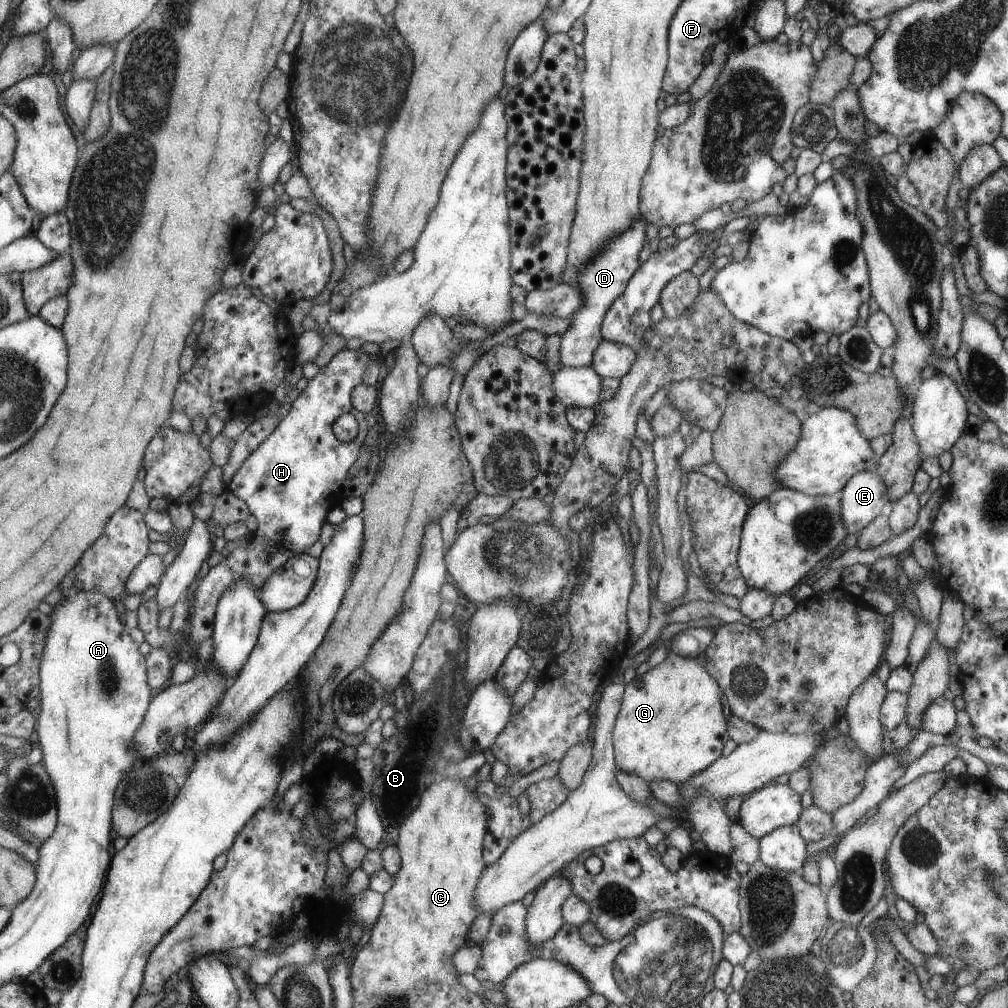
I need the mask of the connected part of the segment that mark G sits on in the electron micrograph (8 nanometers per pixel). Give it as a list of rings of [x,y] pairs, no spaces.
[[[668,650],[665,659],[655,667],[650,667],[647,672],[642,675],[635,675],[631,681],[623,686],[622,700],[618,710],[618,714],[614,720],[613,728],[613,745],[614,745],[614,765],[617,769],[626,773],[637,775],[646,783],[652,780],[663,779],[670,780],[678,785],[680,782],[686,781],[690,776],[696,775],[704,768],[710,766],[714,760],[717,760],[722,755],[722,748],[725,742],[729,739],[727,734],[726,719],[723,717],[723,708],[721,707],[721,695],[719,694],[719,684],[717,684],[714,677],[707,672],[707,668],[699,664],[693,657],[684,657],[675,654],[673,651]]]

